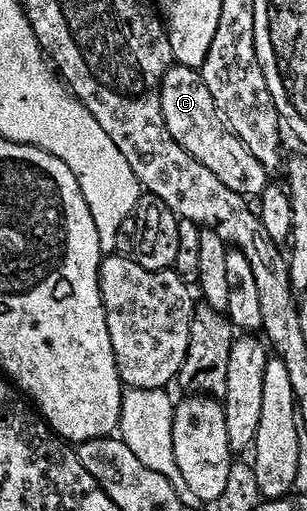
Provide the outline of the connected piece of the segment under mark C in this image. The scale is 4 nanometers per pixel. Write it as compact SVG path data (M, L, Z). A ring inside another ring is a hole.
M175 62L169 64L160 83L160 105L170 138L174 138L174 142L178 142L186 154L202 162L202 166L206 166L206 170L210 170L210 174L222 182L222 186L230 186L230 190L245 198L256 198L270 184L269 169L264 168L262 162L250 154L246 145L228 131L224 117L214 106L214 98L210 98L210 90L206 90L206 82L198 68Z

